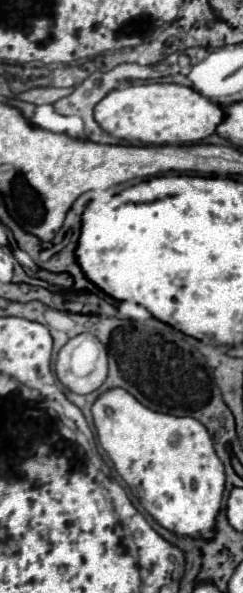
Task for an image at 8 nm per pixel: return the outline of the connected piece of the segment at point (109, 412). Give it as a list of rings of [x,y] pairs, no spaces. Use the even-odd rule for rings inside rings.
[[[107,390],[97,396],[91,406],[95,430],[99,444],[111,458],[117,474],[127,482],[133,496],[139,498],[143,508],[167,530],[193,536],[193,538],[213,538],[215,534],[215,516],[221,506],[223,488],[225,488],[225,472],[223,464],[215,454],[213,440],[207,428],[195,418],[179,418],[173,414],[163,414],[149,410],[133,394],[127,390]]]

